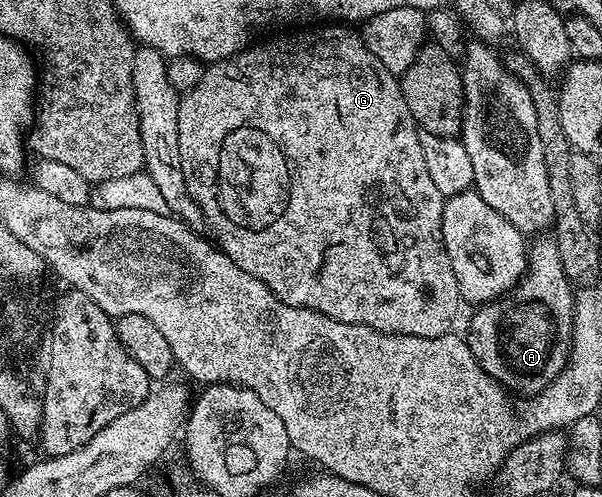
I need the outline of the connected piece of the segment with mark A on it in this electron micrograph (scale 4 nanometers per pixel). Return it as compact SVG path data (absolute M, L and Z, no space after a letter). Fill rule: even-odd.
M536 239L531 242L528 249L528 270L524 276L520 278L519 283L507 293L503 293L496 301L488 301L485 305L479 306L475 310L476 313L468 321L468 333L466 332L466 340L470 351L474 355L474 359L482 367L482 371L486 371L486 375L490 375L505 389L511 391L513 394L524 393L523 395L535 395L541 393L543 389L550 384L550 382L558 376L561 371L568 365L568 354L572 352L572 328L574 327L574 307L576 306L576 298L574 296L574 285L568 280L567 273L563 271L562 259L558 255L558 247L552 239L547 241L540 241L544 239Z

